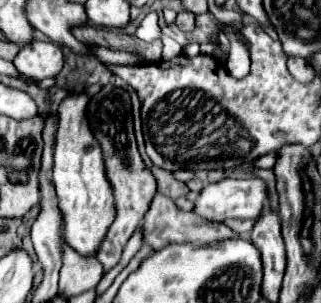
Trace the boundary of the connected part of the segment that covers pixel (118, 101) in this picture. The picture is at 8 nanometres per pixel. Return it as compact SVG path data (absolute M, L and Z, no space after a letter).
M105 84L103 90L91 98L89 108L87 108L87 116L89 116L91 130L93 130L95 138L103 146L105 168L107 168L107 176L109 176L109 182L113 186L115 204L117 204L117 218L111 224L111 228L109 228L109 232L107 232L99 252L97 252L97 260L103 264L103 268L109 270L119 262L127 240L141 226L143 216L149 210L149 204L157 192L157 182L155 182L151 170L145 166L145 162L139 156L135 134L133 134L131 98L129 98L129 92L125 88L119 88L115 84Z

